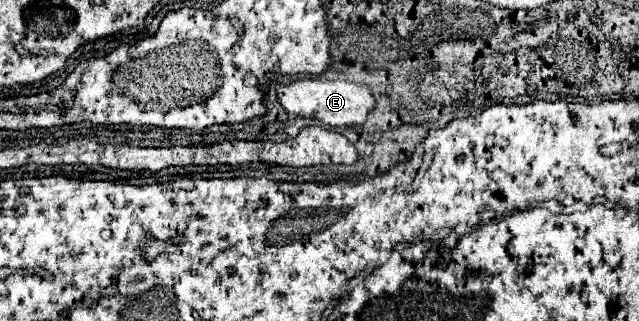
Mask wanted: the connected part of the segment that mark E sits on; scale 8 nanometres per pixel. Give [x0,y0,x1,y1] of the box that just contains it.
[276,80,374,126]

